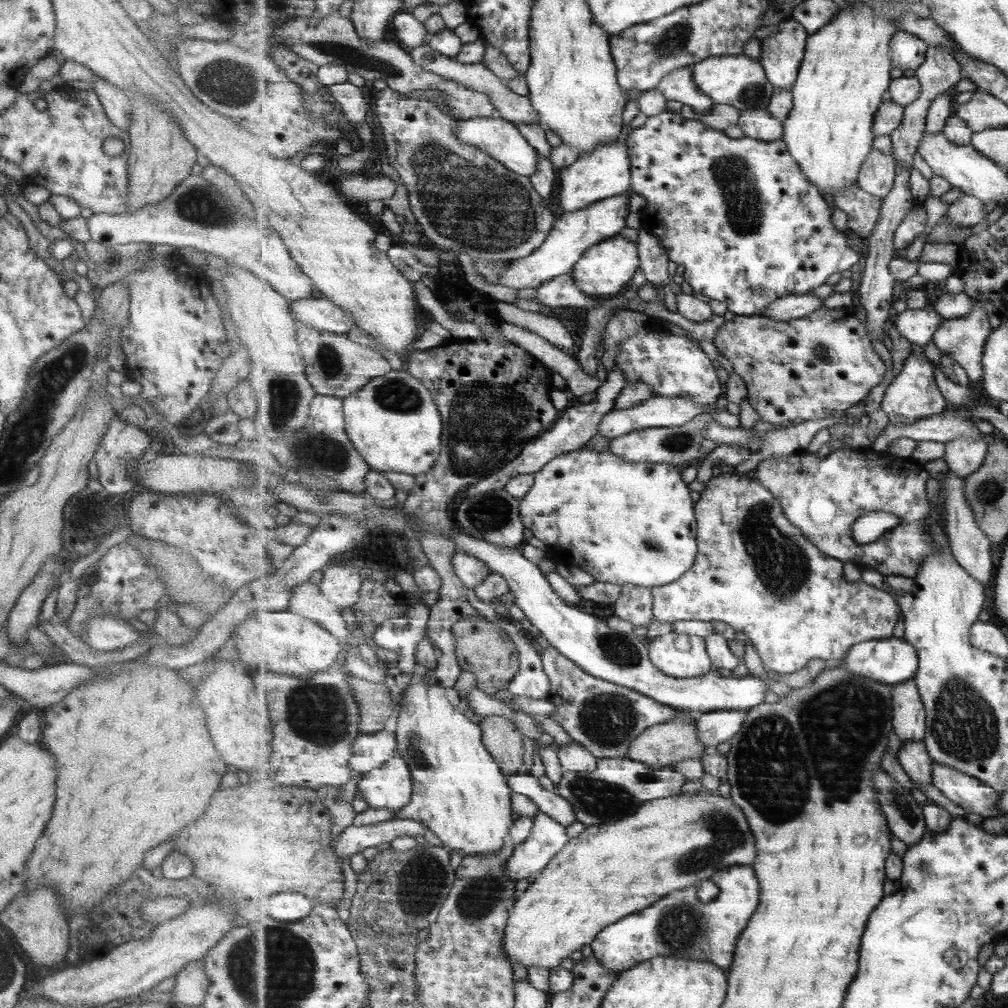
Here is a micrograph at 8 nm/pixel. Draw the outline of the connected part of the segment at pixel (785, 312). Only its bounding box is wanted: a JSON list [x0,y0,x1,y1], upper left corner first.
[765,293,823,321]

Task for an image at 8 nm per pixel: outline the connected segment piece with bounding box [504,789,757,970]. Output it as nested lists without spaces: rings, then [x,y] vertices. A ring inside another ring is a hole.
[[[701,789],[693,795],[650,800],[633,816],[611,824],[585,827],[578,836],[570,838],[568,845],[516,899],[505,929],[504,953],[513,964],[521,964],[527,970],[532,966],[555,968],[561,960],[591,944],[603,929],[619,922],[623,916],[640,913],[673,890],[683,890],[693,884],[698,886],[718,870],[731,866],[753,866],[756,860],[756,835],[751,830],[747,815],[732,798],[723,798],[717,790],[713,793]]]

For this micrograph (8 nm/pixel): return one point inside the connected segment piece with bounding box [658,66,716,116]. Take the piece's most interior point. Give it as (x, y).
(679, 86)

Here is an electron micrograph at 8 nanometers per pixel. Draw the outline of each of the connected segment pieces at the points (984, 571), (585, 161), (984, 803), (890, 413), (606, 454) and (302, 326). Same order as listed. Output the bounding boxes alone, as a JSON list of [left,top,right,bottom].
[[944,469,993,585],[555,136,633,212],[934,762,1004,819],[881,354,948,424],[520,447,698,590],[294,318,393,399]]

